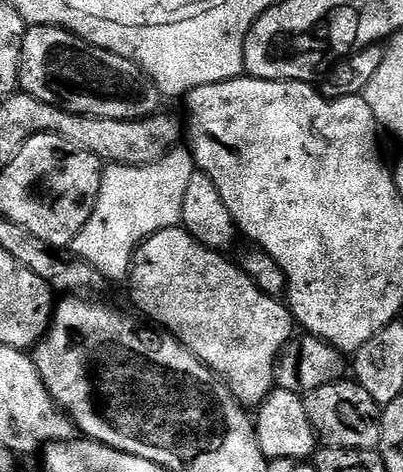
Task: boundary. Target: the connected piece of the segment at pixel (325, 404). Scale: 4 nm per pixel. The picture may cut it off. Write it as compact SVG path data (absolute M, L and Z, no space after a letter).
M354 379L334 381L303 397L309 423L315 429L316 438L328 449L378 450L383 422L381 407Z

